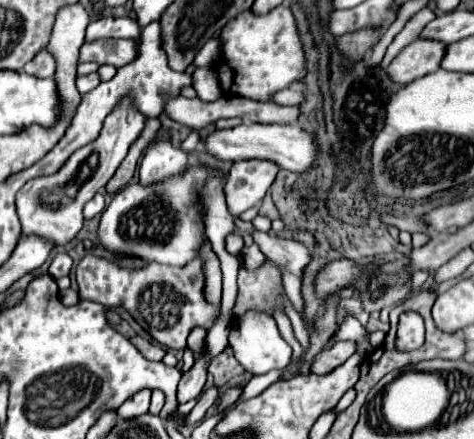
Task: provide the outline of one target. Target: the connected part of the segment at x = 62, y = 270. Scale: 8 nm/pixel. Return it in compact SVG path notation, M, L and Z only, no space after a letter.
M58 253L58 255L54 257L52 265L50 265L50 275L52 275L54 279L64 277L64 275L70 273L70 267L72 267L72 259L70 259L70 255L66 255L66 253Z

